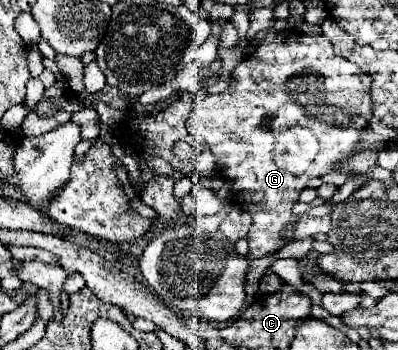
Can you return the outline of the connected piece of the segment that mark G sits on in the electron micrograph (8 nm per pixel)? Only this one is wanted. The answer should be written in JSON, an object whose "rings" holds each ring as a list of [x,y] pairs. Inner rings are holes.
{"rings":[[[296,32],[280,34],[280,38],[270,44],[256,46],[256,50],[234,68],[232,76],[234,82],[228,84],[224,92],[194,100],[186,126],[190,134],[202,134],[210,146],[218,164],[218,176],[230,186],[230,202],[250,212],[252,226],[246,240],[250,244],[248,260],[254,260],[276,254],[288,244],[284,232],[298,220],[292,206],[308,182],[322,178],[332,172],[336,164],[344,164],[354,156],[360,136],[372,118],[372,80],[354,62],[334,54],[326,36]]]}

